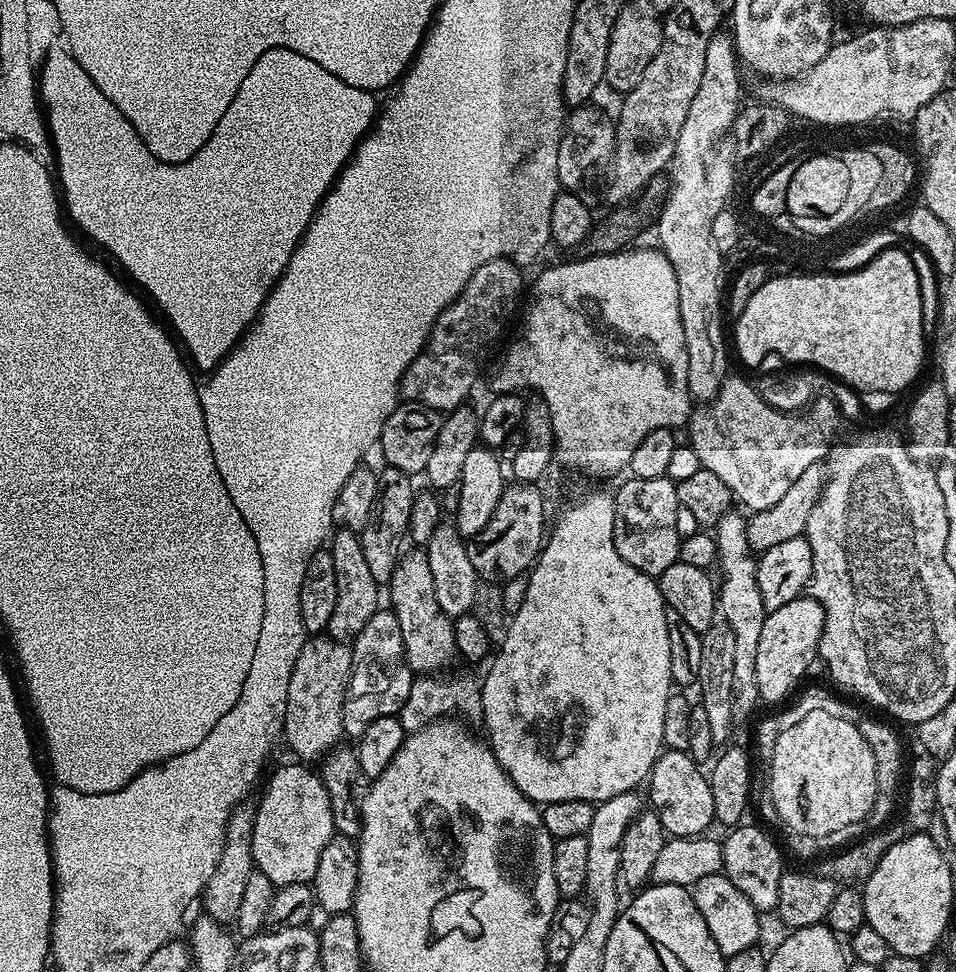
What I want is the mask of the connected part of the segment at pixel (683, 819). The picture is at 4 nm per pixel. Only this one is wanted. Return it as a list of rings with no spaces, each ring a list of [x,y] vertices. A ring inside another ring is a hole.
[[[671,750],[661,751],[660,756],[654,762],[652,774],[646,781],[646,789],[652,795],[651,807],[658,814],[665,833],[669,837],[699,837],[707,833],[708,827],[714,824],[714,798],[712,797],[712,785],[709,777],[700,773],[700,768],[691,760],[688,752],[673,752]]]

